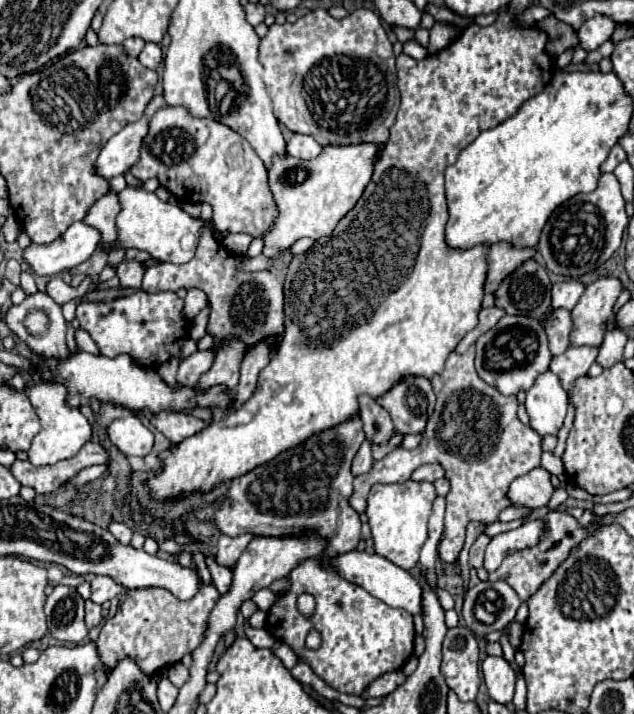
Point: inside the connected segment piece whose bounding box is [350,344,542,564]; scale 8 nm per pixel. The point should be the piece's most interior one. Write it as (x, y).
(474, 434)

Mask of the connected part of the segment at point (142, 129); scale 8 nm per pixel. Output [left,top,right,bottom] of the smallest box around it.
[94,96,164,180]

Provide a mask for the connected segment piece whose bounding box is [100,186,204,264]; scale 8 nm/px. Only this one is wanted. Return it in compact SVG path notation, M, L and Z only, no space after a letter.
M126 186L122 192L118 192L120 202L120 214L116 216L116 242L112 246L104 246L100 242L100 248L106 252L118 250L118 248L138 248L148 252L158 262L174 262L184 264L194 258L196 246L198 246L198 232L200 226L204 226L202 220L190 218L180 206L162 202L156 194L150 194L136 186Z

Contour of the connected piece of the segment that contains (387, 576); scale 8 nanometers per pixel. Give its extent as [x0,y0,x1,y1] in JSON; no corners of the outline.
[332,550,422,616]

